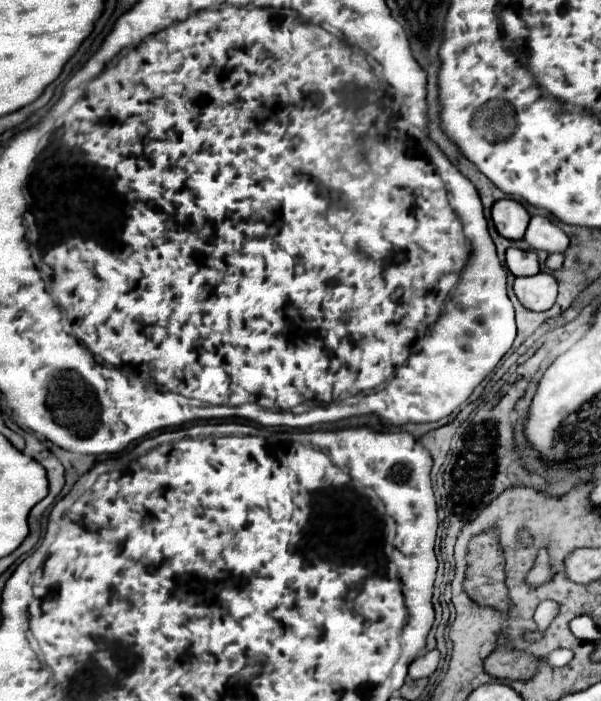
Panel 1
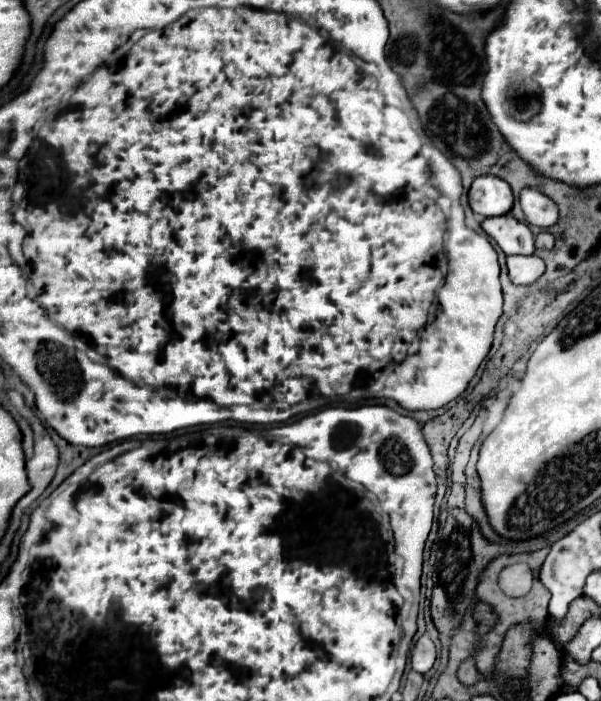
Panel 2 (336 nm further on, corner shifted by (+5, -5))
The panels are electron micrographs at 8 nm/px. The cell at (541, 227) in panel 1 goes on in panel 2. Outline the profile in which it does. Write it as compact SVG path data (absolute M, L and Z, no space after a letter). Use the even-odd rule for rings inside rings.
M525 187L521 191L521 209L527 217L527 223L529 225L537 225L537 227L551 227L557 223L557 217L559 217L559 209L557 205L547 197L543 195L541 191L533 189L533 187Z

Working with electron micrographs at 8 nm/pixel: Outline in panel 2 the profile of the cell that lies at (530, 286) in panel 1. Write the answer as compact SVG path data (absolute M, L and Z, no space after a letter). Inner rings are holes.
M509 255L507 267L515 285L533 285L545 271L545 263L537 255Z

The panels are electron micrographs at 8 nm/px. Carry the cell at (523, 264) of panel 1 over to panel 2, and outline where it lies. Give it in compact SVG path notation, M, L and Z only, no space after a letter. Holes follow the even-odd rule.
M511 213L499 217L485 217L481 221L481 229L497 241L505 255L531 255L535 251L533 233Z

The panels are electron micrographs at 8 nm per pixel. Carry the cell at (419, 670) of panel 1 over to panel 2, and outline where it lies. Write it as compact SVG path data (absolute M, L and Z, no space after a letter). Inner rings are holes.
M421 635L415 643L415 649L411 653L411 665L417 673L427 673L435 663L435 645L429 639L429 635Z

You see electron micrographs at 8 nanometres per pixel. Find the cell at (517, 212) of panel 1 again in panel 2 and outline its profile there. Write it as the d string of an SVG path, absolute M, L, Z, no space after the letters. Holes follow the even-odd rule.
M479 175L469 187L469 205L483 217L505 215L513 207L511 187L495 175Z

